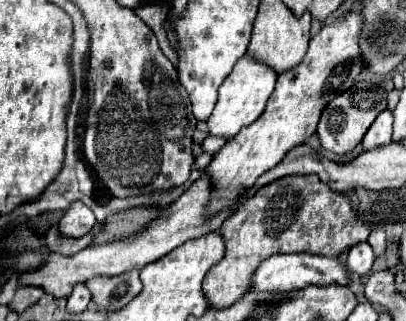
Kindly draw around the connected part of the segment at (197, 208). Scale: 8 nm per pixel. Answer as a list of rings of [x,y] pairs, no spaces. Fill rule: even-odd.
[[[206,176],[196,180],[158,218],[150,220],[142,230],[138,230],[136,234],[132,234],[128,238],[102,242],[102,244],[94,242],[92,246],[80,250],[76,256],[62,256],[56,252],[48,252],[44,256],[44,262],[36,270],[30,270],[18,278],[18,286],[38,286],[56,298],[68,298],[76,284],[88,282],[94,276],[118,276],[118,274],[124,274],[132,268],[144,268],[146,264],[150,264],[150,262],[162,258],[164,254],[172,252],[174,248],[182,246],[186,240],[192,240],[200,234],[204,236],[204,234],[218,230],[222,226],[226,216],[230,216],[232,212],[226,210],[218,218],[210,218],[210,220],[202,218],[202,214],[206,210],[206,200],[210,200],[210,190],[212,190],[212,186]]]

